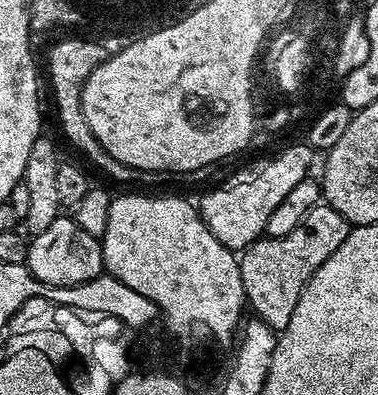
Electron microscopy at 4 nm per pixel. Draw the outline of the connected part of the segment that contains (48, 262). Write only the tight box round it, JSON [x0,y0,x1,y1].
[27,214,102,288]

